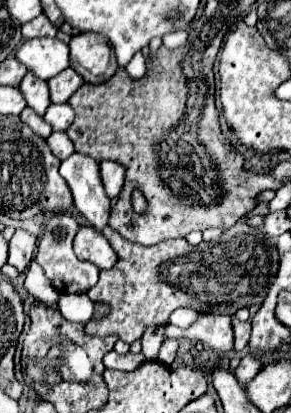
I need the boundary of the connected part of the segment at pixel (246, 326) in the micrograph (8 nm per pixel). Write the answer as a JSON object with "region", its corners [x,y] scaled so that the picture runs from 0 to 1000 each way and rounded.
{"region":[[[811,763],[797,768],[797,792],[804,792],[804,816],[811,816],[811,850],[832,850],[852,835],[852,816],[863,811],[863,780],[825,777]]]}

